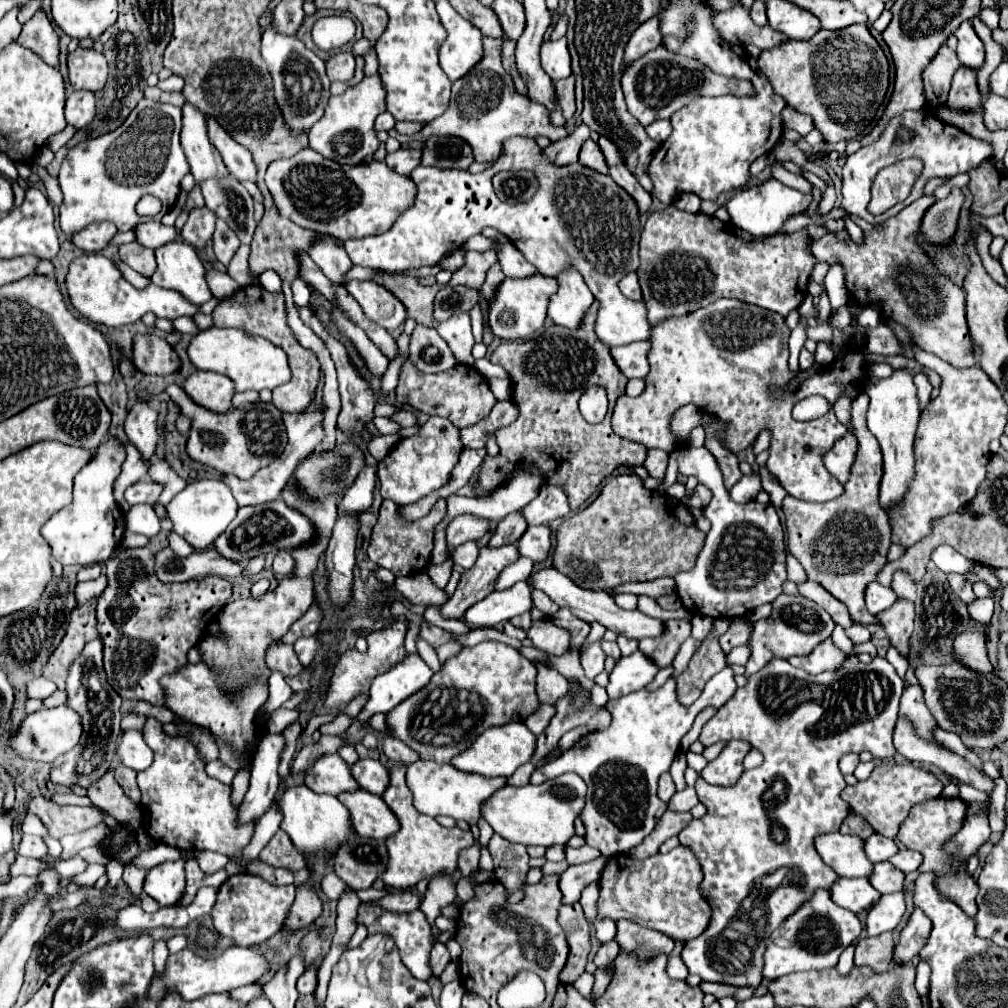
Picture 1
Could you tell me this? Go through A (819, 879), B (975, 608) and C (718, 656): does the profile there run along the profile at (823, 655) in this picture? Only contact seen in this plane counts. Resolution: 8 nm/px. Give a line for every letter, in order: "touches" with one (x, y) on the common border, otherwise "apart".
A: touches (816, 673)
B: apart
C: apart

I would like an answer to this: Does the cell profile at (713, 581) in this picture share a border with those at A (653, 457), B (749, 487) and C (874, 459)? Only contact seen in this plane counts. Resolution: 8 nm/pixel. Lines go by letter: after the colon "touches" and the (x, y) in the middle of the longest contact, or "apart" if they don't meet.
A: touches (666, 467)
B: touches (736, 501)
C: touches (784, 530)

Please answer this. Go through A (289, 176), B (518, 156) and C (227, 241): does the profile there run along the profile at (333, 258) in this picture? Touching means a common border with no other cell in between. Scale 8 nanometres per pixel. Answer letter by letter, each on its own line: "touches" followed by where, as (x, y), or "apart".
A: touches (329, 234)
B: touches (347, 253)
C: apart

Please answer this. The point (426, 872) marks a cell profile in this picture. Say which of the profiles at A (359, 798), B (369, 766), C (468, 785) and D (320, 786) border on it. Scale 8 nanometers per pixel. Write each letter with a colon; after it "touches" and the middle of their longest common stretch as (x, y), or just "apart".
A: touches (395, 815)
B: touches (388, 784)
C: touches (412, 796)
D: apart

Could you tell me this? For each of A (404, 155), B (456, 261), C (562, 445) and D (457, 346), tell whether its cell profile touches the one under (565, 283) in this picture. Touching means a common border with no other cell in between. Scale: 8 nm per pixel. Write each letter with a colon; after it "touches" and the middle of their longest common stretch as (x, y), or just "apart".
A: apart
B: apart
C: touches (581, 322)
D: apart

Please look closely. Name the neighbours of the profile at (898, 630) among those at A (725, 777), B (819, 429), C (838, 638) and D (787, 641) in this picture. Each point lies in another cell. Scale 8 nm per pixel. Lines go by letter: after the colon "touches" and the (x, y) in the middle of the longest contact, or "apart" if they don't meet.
A: apart
B: apart
C: apart
D: apart

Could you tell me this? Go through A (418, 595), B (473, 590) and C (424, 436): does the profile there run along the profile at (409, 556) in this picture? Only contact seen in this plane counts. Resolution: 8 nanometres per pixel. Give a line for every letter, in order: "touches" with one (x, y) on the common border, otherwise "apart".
A: touches (409, 574)
B: apart
C: touches (393, 501)

